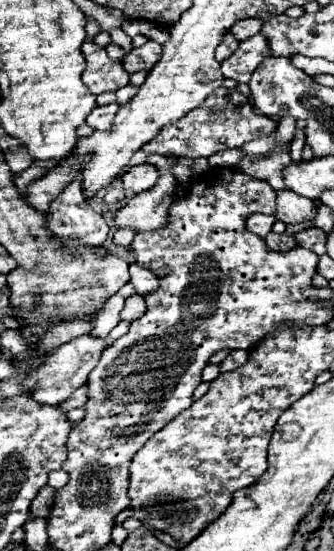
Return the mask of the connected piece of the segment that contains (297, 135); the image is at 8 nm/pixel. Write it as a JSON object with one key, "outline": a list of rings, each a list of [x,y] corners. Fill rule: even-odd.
{"outline":[[[296,128],[294,132],[294,140],[292,140],[292,160],[300,160],[302,158],[302,148],[304,148],[304,130]]]}

